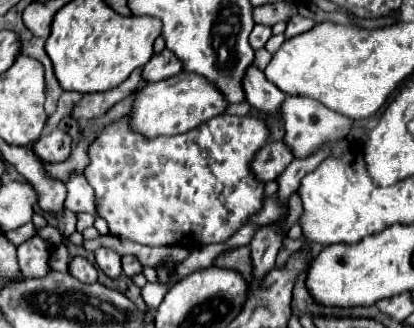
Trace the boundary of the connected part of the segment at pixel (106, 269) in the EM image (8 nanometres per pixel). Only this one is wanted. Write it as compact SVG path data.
M95 249L95 263L97 267L111 279L117 279L121 275L121 255L113 249Z

